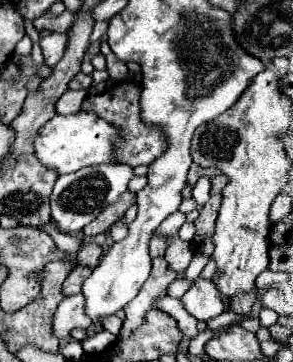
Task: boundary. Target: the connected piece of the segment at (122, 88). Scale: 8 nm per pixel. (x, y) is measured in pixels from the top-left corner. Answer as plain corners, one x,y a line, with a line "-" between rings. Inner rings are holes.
133,79
129,81
121,81
121,83
115,83
111,85
107,91
103,91
101,95
89,95
83,103
81,109
85,111
95,111
97,115
101,115
105,121
113,123
115,127
119,127
125,135
125,139
121,139
121,163
129,163
129,157
135,155
135,163
133,167
137,165
149,165
153,163
153,159
161,157
167,149
167,137
163,133
161,127
155,127
155,125
147,125
145,121
141,121
141,105
139,105
139,97
141,97
141,85

